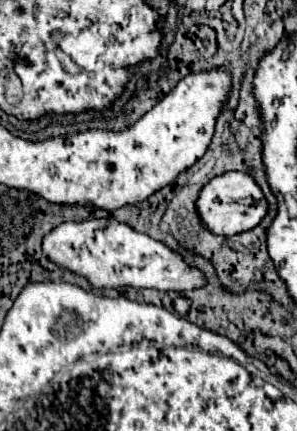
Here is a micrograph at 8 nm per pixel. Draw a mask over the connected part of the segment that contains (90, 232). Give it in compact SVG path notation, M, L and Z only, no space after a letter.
M115 219L63 223L43 239L43 255L51 263L85 277L93 289L153 287L159 291L187 291L205 285L203 273L187 267L185 261L161 241L137 233Z

